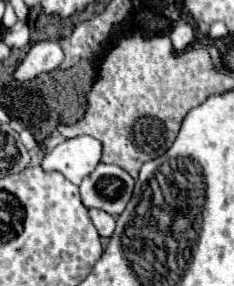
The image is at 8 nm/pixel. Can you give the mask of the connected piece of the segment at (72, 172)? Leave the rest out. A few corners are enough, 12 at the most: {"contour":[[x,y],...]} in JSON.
{"contour":[[89,135],[57,145],[41,159],[79,185],[101,161],[101,141]]}

